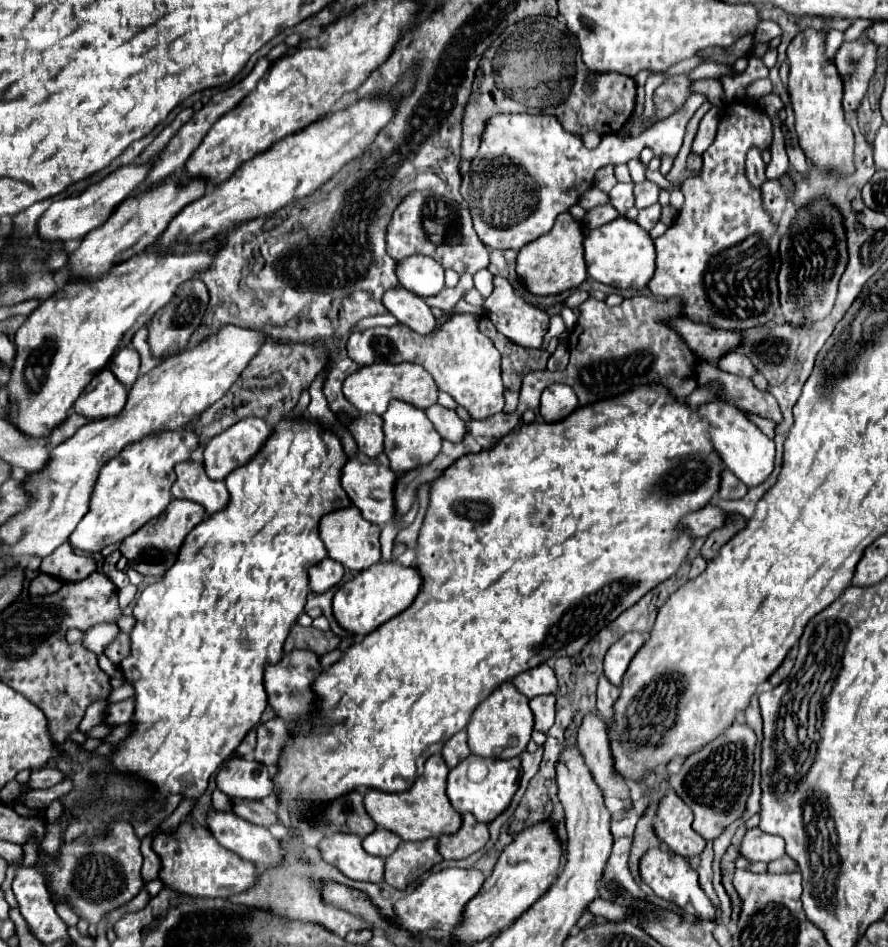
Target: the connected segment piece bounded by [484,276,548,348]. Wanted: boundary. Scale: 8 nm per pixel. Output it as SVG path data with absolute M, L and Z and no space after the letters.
M502 276L494 278L494 292L484 300L484 316L492 320L496 330L510 338L514 344L524 348L540 348L544 334L548 332L548 314L528 302L522 300L520 294L510 286L510 282Z

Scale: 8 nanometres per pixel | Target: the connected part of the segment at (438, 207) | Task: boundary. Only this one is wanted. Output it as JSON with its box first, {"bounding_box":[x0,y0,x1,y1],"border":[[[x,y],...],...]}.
{"bounding_box":[386,190,490,274],"border":[[[418,190],[414,194],[408,194],[400,202],[388,226],[386,242],[388,242],[386,252],[396,262],[414,254],[424,254],[442,264],[444,270],[452,268],[458,274],[476,274],[478,270],[488,268],[490,264],[488,248],[478,238],[472,226],[470,212],[450,198],[430,194],[430,190]]]}

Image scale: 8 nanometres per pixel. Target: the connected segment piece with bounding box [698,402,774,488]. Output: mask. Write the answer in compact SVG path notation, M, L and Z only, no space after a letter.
M704 404L700 406L700 416L708 420L710 426L710 440L718 454L722 456L726 468L730 468L748 488L754 488L762 484L774 470L774 442L762 434L754 422L746 418L738 408L726 406L726 404Z

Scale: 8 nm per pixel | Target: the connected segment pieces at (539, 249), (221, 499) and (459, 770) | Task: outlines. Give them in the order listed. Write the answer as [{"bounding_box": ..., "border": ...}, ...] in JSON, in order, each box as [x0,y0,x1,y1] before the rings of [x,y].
[{"bounding_box":[516,214,588,296],"border":[[[560,214],[548,234],[544,234],[536,242],[530,242],[530,246],[524,246],[518,252],[516,258],[518,278],[534,296],[554,296],[578,288],[578,284],[582,284],[588,276],[582,240],[584,240],[584,232],[580,222],[576,222],[570,214]]]},{"bounding_box":[172,462,230,514],"border":[[[180,462],[174,468],[176,482],[172,486],[174,498],[192,500],[204,506],[206,514],[214,514],[226,508],[230,494],[224,482],[214,482],[206,476],[202,462]]]},{"bounding_box":[446,756,520,822],"border":[[[468,756],[466,760],[462,760],[456,768],[450,770],[448,774],[448,788],[446,788],[446,794],[454,806],[456,812],[460,814],[474,814],[474,818],[478,822],[492,822],[496,816],[500,816],[512,802],[512,796],[516,794],[518,790],[518,780],[520,780],[520,760],[518,758],[510,758],[510,760],[486,760],[486,766],[488,766],[488,774],[482,782],[472,782],[468,780],[466,772],[468,772],[468,766],[470,762],[474,762],[476,758],[474,756]]]}]

